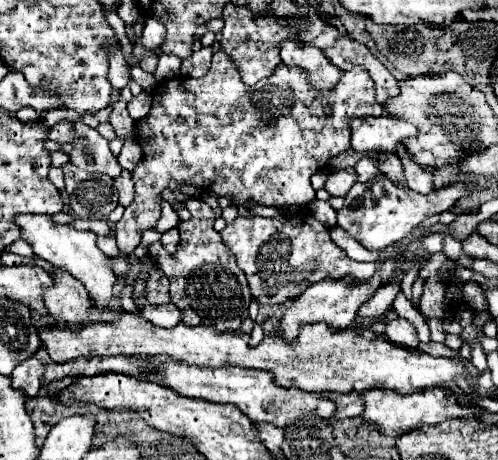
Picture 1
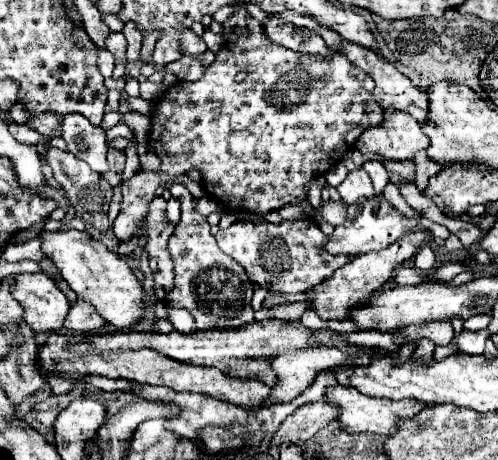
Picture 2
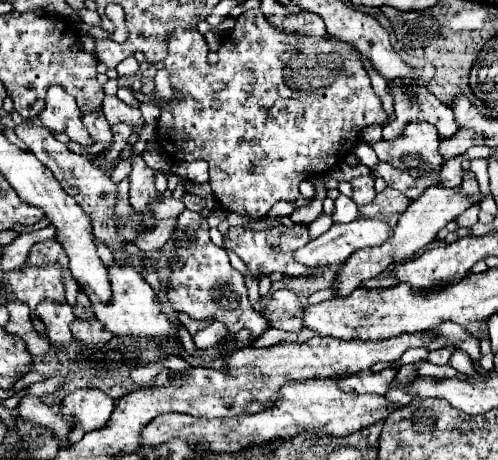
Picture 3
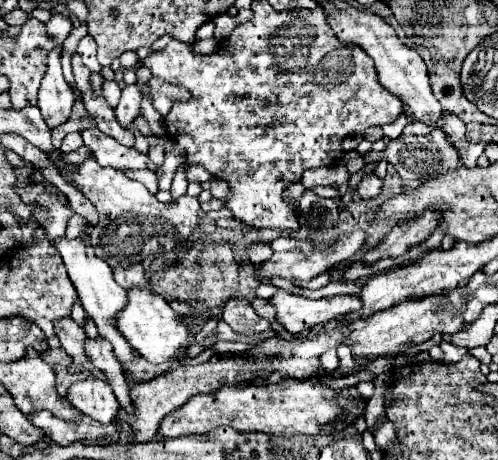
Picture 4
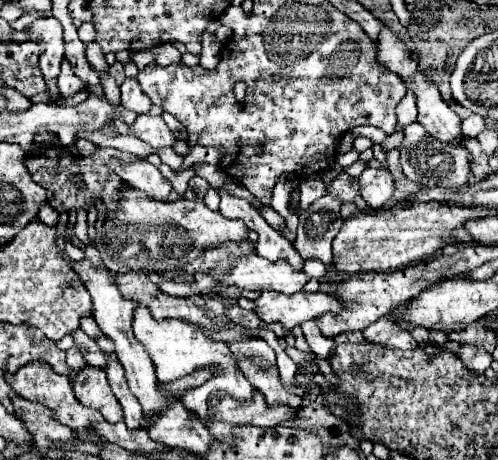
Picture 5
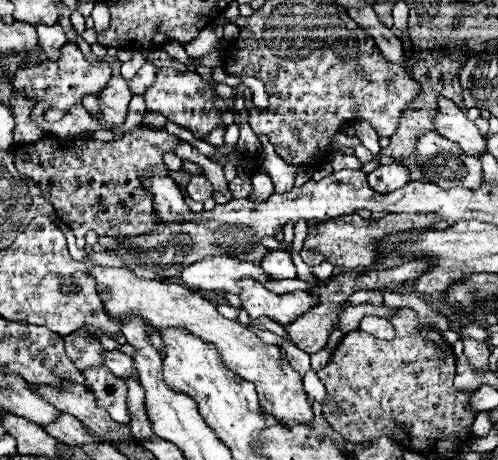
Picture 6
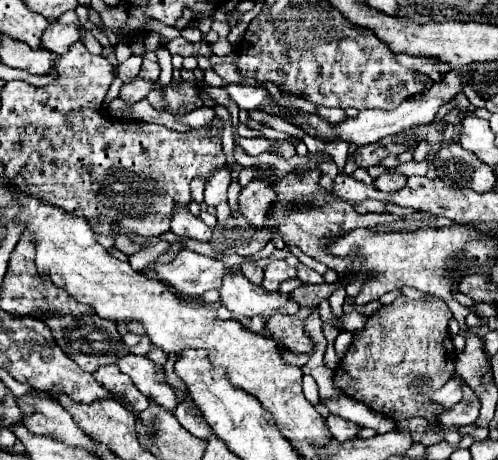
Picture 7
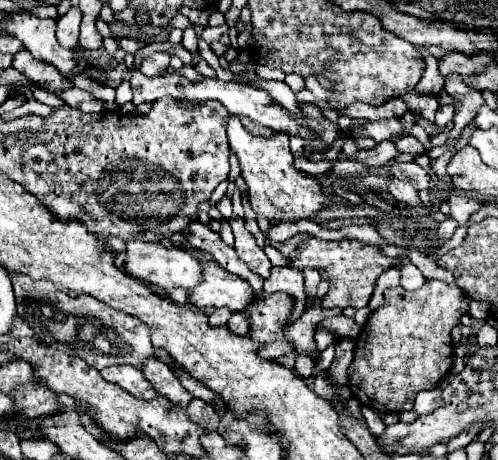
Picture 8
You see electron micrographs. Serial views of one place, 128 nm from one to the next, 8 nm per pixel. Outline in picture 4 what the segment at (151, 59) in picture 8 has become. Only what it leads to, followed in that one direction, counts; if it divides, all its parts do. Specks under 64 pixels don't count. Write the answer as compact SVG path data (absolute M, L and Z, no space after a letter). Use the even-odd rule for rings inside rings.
M126 86L122 90L122 98L120 98L120 104L118 108L114 110L116 114L116 120L120 122L122 128L130 126L138 116L140 116L140 100L142 100L142 94L136 86Z

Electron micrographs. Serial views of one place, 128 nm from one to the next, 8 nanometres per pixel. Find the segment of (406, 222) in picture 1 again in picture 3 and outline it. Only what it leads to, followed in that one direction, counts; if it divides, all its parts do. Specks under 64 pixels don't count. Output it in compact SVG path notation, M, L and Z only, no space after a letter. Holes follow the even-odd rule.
M356 218L350 224L334 224L328 232L324 232L322 236L318 236L316 240L308 242L304 248L296 251L294 256L297 262L302 262L310 268L336 268L340 264L344 264L354 252L362 250L362 248L372 248L378 244L384 244L384 240L392 238L394 228L382 220L382 218Z

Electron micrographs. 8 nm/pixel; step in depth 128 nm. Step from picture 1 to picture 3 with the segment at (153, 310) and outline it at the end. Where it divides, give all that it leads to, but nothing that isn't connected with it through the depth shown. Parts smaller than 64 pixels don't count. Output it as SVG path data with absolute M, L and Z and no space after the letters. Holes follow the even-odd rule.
M212 322L210 326L206 326L204 330L200 330L200 332L194 334L194 344L196 344L198 348L210 348L210 346L216 346L216 342L218 342L222 336L226 336L226 330L222 328L222 324Z

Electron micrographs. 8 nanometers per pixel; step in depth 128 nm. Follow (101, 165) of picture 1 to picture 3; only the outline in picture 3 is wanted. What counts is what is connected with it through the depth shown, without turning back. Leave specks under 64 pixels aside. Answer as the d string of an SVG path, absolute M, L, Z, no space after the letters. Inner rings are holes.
M48 88L46 92L46 108L38 116L40 122L56 132L64 132L70 140L78 142L82 148L88 148L94 144L92 136L88 134L86 126L80 118L80 108L76 106L76 100L72 100L70 94L62 88Z

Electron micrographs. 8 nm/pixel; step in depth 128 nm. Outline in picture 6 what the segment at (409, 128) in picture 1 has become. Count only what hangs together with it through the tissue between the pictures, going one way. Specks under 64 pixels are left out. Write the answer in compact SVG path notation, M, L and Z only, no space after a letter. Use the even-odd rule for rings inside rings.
M424 132L416 140L416 166L424 172L426 180L438 184L440 188L448 190L452 186L460 188L478 188L482 184L482 164L478 156L468 156L460 150L458 144L452 144L448 138L440 136L438 132Z

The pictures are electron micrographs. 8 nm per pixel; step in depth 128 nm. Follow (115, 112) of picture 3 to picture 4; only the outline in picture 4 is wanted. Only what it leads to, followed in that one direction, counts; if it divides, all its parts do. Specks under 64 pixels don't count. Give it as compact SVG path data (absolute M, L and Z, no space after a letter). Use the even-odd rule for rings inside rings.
M104 80L104 90L102 90L102 96L106 98L106 102L110 104L110 108L116 108L118 106L118 100L120 100L120 88L118 84L112 80Z

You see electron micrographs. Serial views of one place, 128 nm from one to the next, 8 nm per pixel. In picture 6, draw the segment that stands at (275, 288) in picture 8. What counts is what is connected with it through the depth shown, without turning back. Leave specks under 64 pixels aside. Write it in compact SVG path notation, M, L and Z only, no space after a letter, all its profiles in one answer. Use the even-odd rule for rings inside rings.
M272 250L262 258L262 268L276 280L280 278L296 278L296 266L288 250Z

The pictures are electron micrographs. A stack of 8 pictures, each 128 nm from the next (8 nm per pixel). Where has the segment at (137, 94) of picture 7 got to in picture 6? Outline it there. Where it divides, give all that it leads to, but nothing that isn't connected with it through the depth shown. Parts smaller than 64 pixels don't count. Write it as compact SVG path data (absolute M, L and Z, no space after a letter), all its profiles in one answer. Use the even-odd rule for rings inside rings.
M122 76L110 78L98 94L98 120L102 124L120 126L126 120L128 102L132 100L130 88Z

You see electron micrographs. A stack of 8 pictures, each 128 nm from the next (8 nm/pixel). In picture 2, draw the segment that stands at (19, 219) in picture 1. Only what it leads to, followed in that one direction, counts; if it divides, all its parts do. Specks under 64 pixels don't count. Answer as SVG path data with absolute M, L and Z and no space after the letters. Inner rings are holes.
M60 230L60 232L40 232L42 252L60 270L68 286L84 300L88 300L96 312L116 326L118 330L134 326L144 316L142 284L136 280L128 264L114 252L110 252L100 240L94 240L88 232L80 230Z

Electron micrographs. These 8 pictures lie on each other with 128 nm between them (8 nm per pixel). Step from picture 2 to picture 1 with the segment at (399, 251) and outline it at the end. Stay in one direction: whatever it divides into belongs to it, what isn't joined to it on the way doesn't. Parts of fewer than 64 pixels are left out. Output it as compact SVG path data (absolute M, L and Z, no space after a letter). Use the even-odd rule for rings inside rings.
M388 258L388 260L376 262L376 274L370 282L354 284L350 280L344 282L344 280L324 278L324 280L308 286L306 292L300 298L296 298L292 302L292 306L284 312L284 318L280 320L280 328L276 330L276 334L284 336L286 340L296 340L296 336L300 332L300 324L314 324L314 322L320 322L320 320L324 320L334 332L340 330L340 328L348 328L350 324L354 324L358 308L374 294L374 290L378 290L382 284L386 284L394 276L394 270L396 270L396 260Z

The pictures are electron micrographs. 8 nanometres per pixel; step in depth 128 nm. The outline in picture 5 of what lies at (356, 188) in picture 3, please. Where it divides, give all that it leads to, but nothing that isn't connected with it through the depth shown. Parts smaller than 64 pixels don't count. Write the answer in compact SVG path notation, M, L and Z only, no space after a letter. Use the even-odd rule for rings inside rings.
M366 166L366 170L360 174L360 196L370 208L384 206L392 192L394 192L394 180L388 170L376 170Z

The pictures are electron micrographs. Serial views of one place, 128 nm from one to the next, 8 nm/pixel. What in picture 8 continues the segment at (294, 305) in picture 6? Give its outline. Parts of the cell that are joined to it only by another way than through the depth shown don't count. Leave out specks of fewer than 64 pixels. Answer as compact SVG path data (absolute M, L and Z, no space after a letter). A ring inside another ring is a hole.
M202 262L204 282L192 290L192 302L198 308L230 308L232 312L242 312L248 308L248 300L256 298L256 292L248 288L248 282L228 270L220 268L216 262Z

